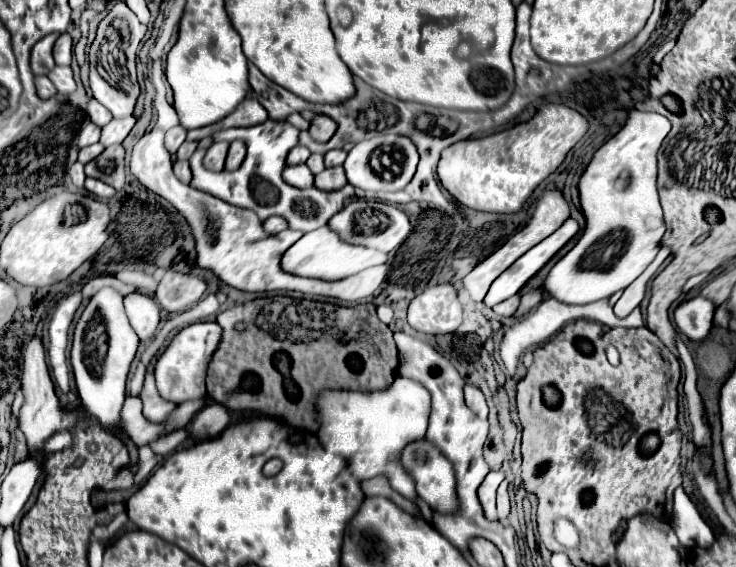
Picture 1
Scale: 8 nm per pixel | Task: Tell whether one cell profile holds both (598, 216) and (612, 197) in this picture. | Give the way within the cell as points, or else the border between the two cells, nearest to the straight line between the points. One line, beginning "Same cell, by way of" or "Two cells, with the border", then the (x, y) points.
Same cell, by way of (607, 207)

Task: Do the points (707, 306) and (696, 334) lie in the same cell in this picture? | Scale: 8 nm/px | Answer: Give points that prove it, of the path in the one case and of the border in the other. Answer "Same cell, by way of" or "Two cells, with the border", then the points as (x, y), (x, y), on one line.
Same cell, by way of (698, 333)

